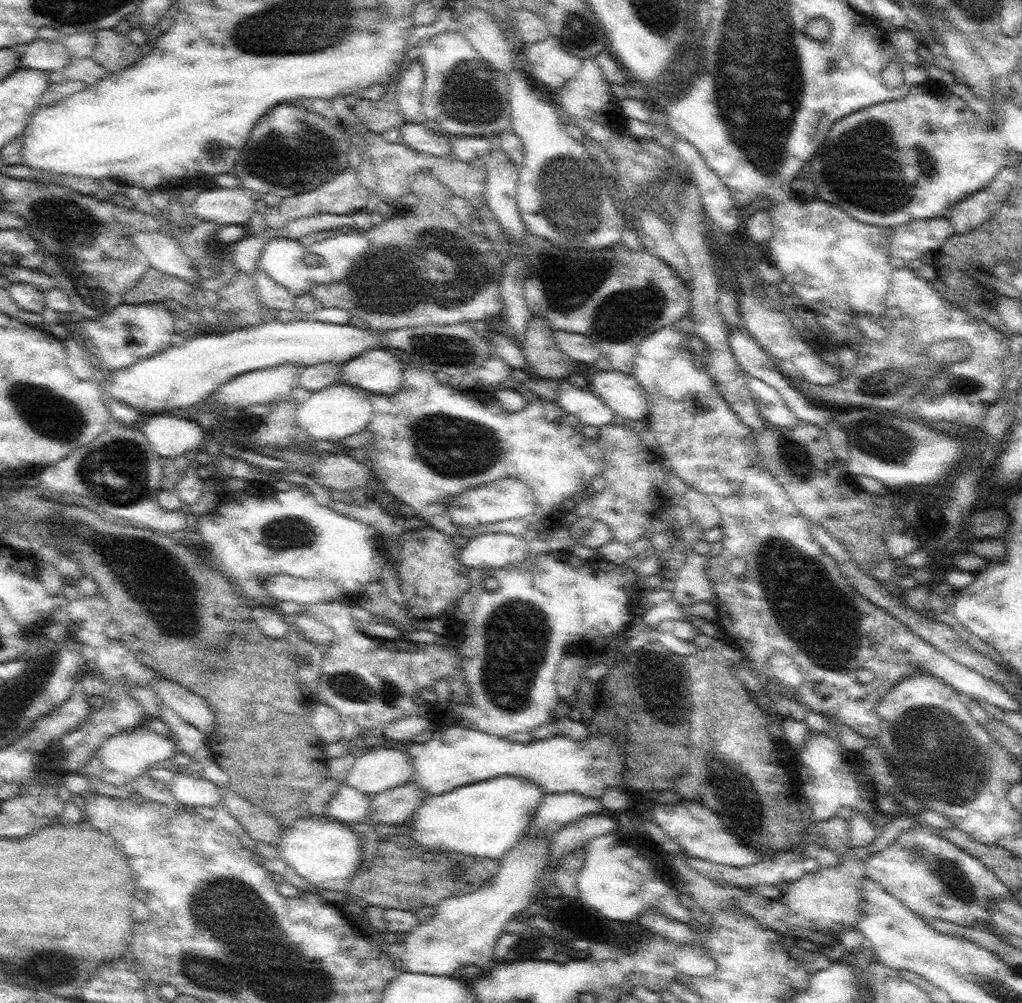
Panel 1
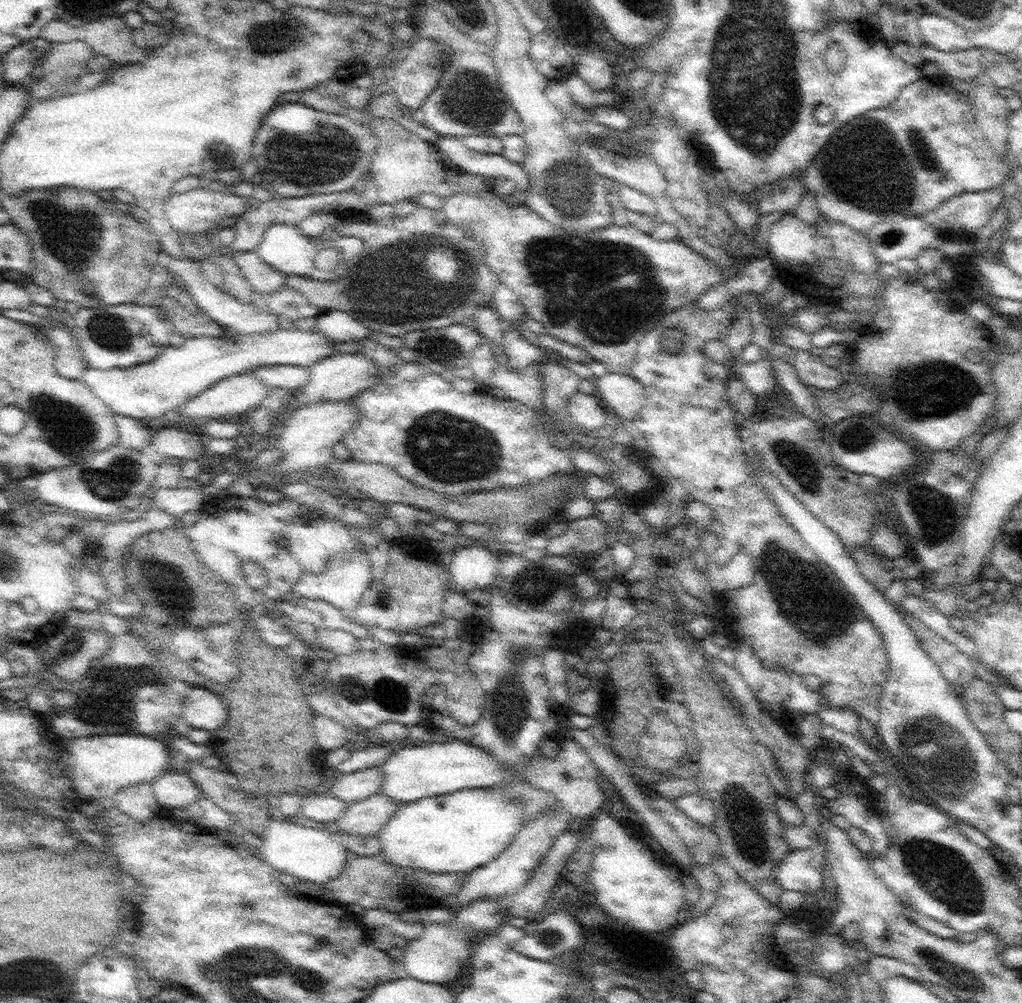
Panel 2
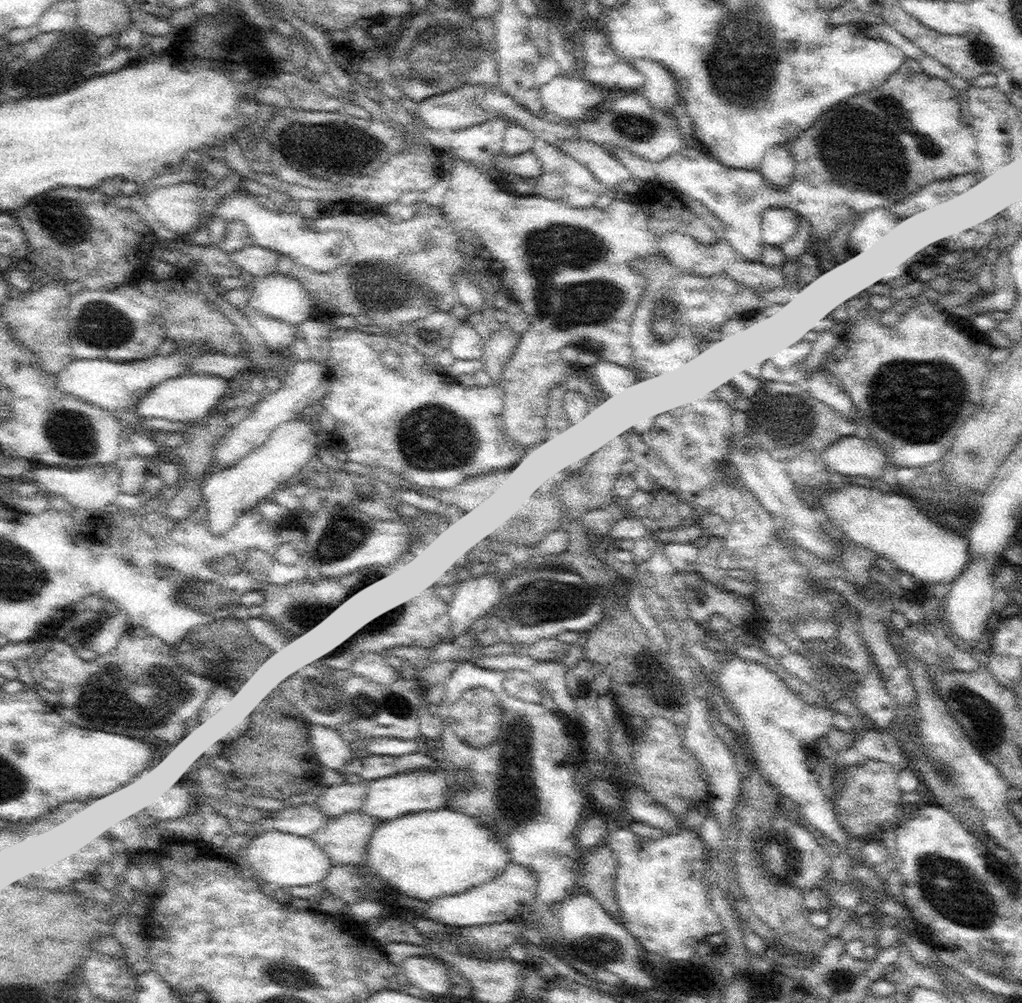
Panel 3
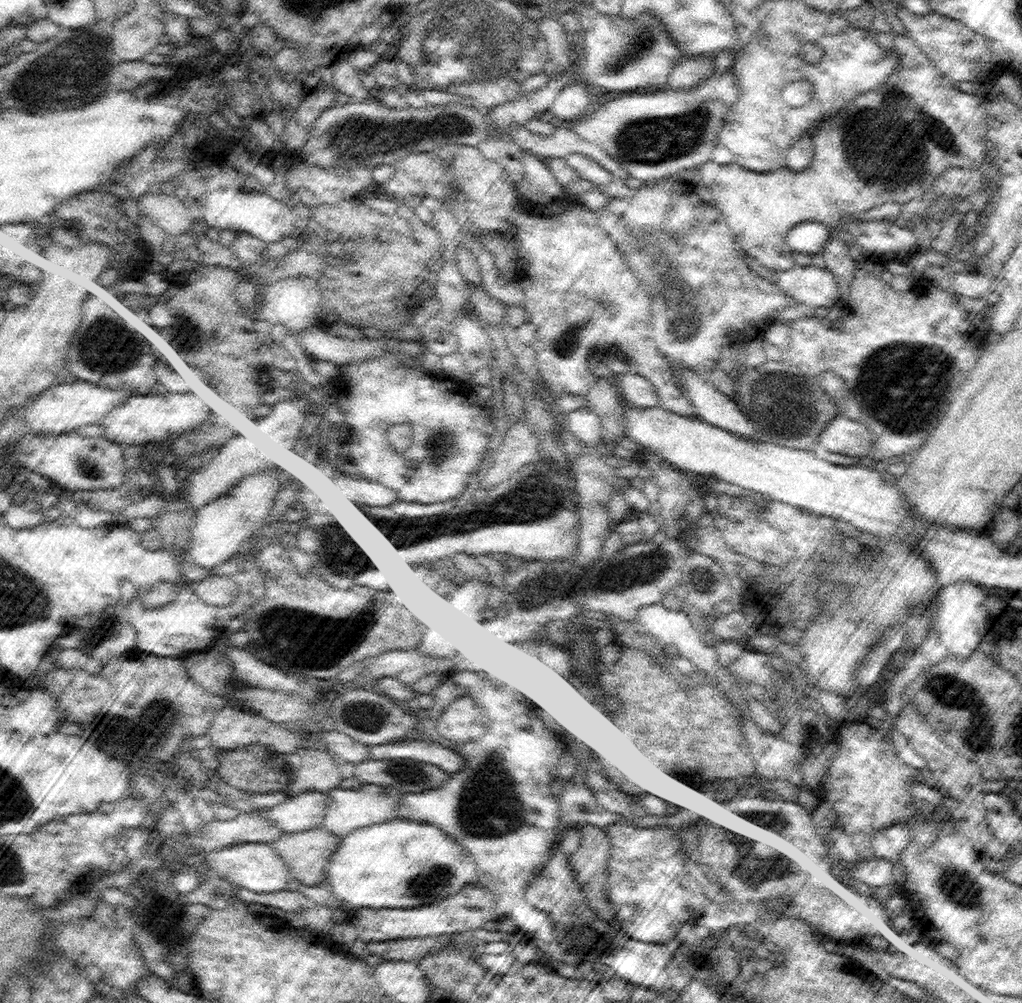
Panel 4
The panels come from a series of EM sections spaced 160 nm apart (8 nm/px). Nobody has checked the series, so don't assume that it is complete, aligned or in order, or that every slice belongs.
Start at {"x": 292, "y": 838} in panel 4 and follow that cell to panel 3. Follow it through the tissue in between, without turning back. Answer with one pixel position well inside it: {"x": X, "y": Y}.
{"x": 346, "y": 839}

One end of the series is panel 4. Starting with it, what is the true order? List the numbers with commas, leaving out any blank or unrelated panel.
4, 3, 2, 1

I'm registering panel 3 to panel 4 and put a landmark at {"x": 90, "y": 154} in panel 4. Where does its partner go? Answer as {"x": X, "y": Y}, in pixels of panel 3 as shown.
{"x": 78, "y": 151}

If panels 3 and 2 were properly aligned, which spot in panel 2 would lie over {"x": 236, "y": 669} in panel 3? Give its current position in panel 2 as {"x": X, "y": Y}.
{"x": 242, "y": 677}

